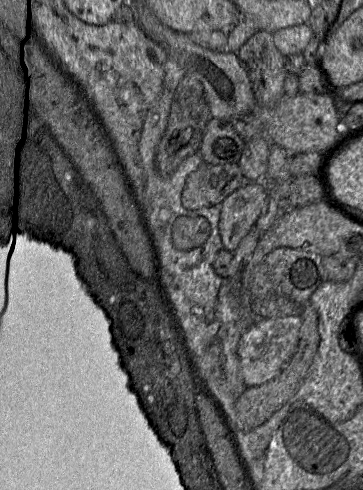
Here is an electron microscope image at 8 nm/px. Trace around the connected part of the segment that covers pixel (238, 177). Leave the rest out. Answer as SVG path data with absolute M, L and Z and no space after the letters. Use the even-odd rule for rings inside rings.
M203 163L187 176L182 190L182 205L191 210L221 205L244 182L245 177L238 163Z

